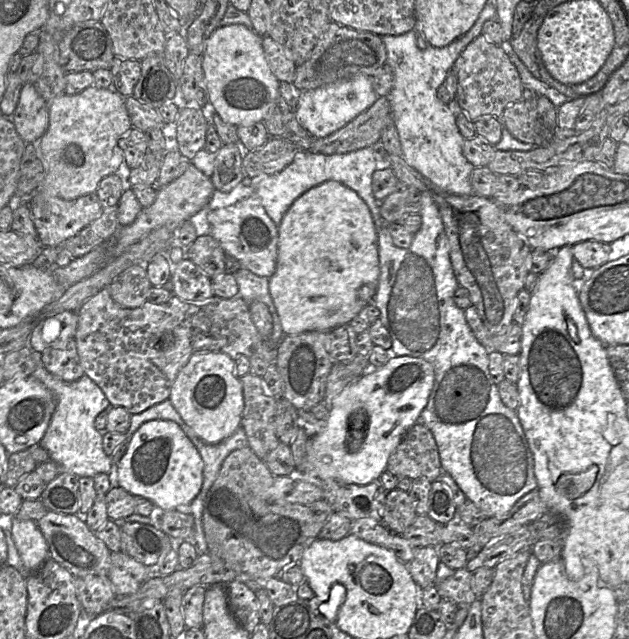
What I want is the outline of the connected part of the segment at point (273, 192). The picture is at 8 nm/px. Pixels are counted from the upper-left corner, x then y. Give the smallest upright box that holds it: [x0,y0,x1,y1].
[255,146,390,226]

